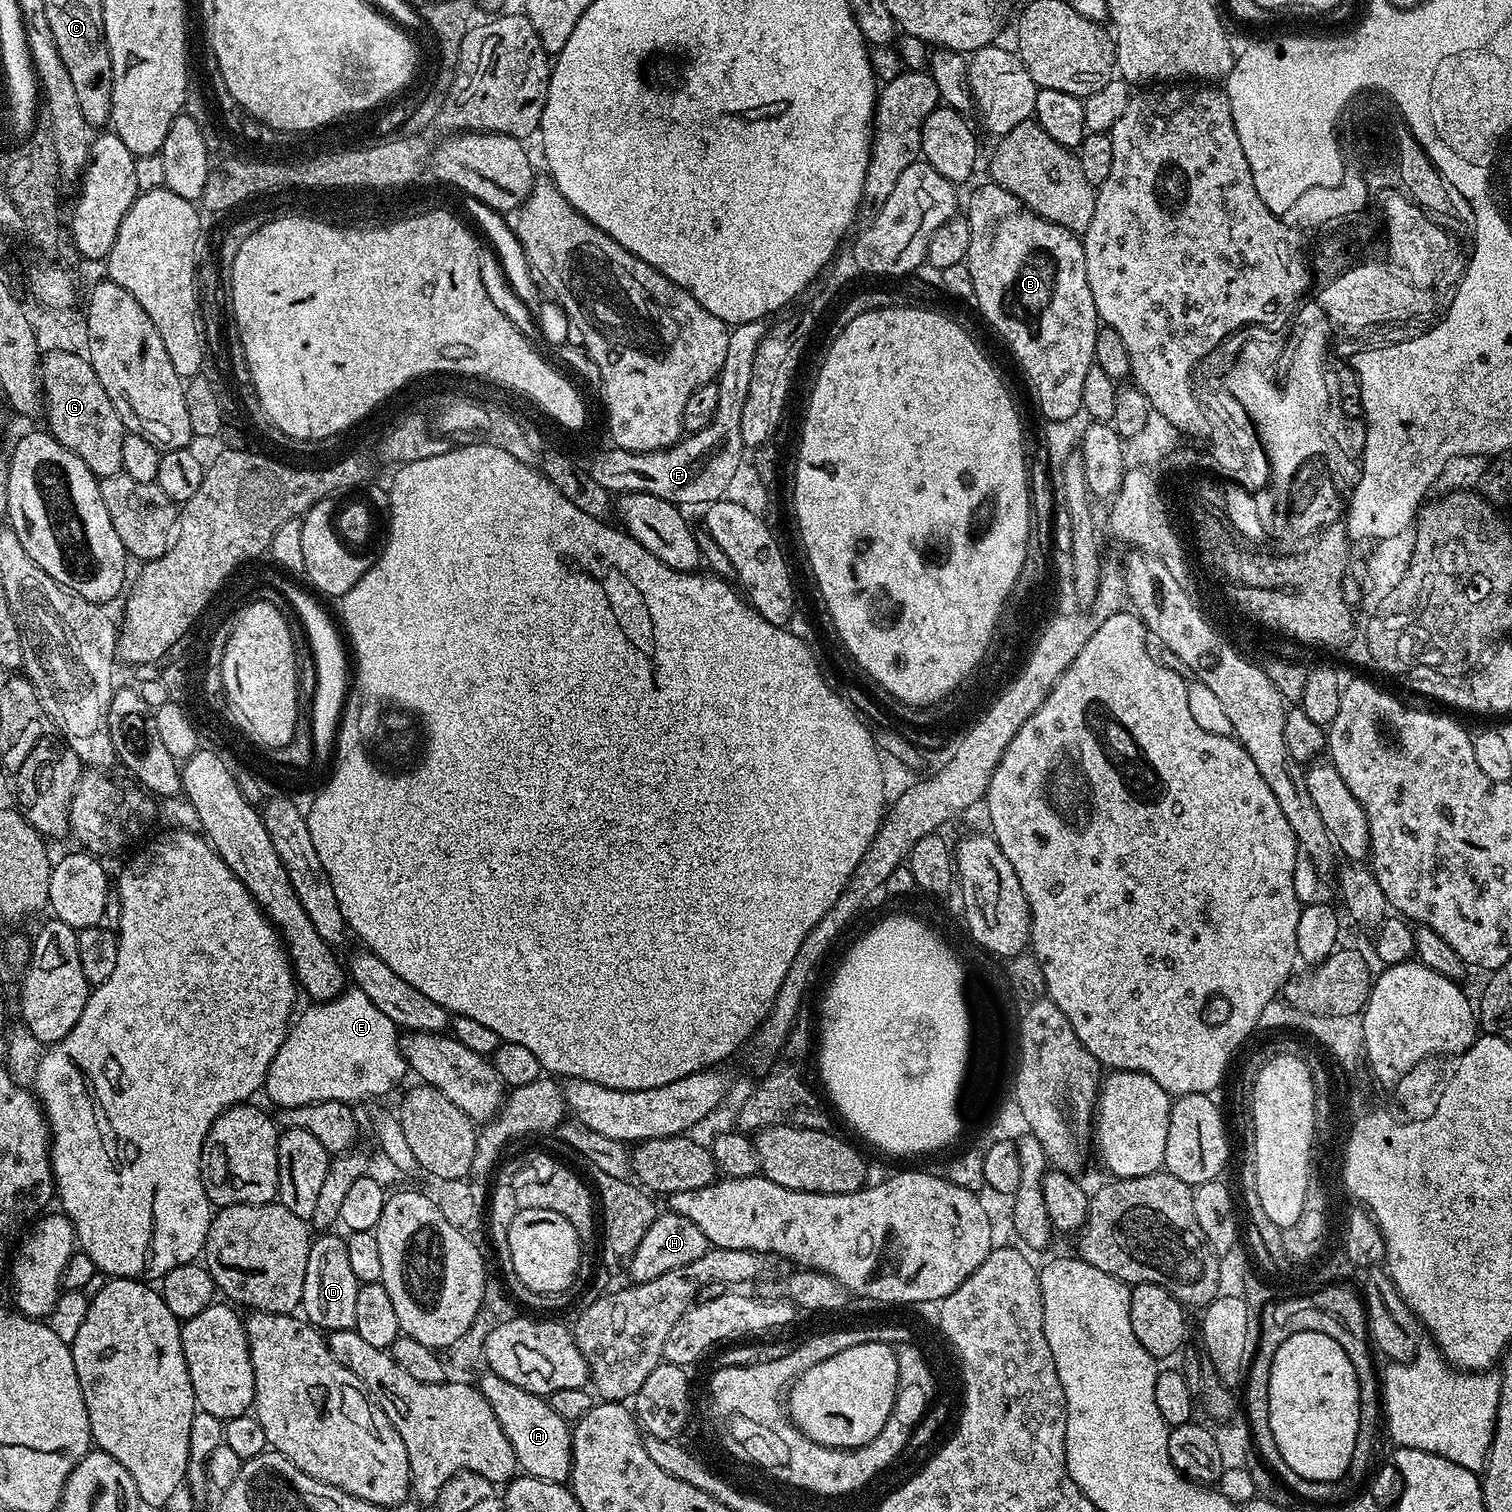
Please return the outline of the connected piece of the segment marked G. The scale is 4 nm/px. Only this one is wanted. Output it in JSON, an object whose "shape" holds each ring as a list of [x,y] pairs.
{"shape":[[[51,352],[39,361],[40,369],[40,387],[42,389],[42,400],[46,405],[46,414],[48,410],[47,431],[59,444],[64,444],[86,466],[97,478],[106,476],[118,476],[122,472],[122,438],[126,435],[126,429],[122,418],[118,418],[118,410],[106,398],[106,390],[102,390],[102,382],[98,382],[98,374],[90,366],[88,359],[79,357],[78,354]]]}

